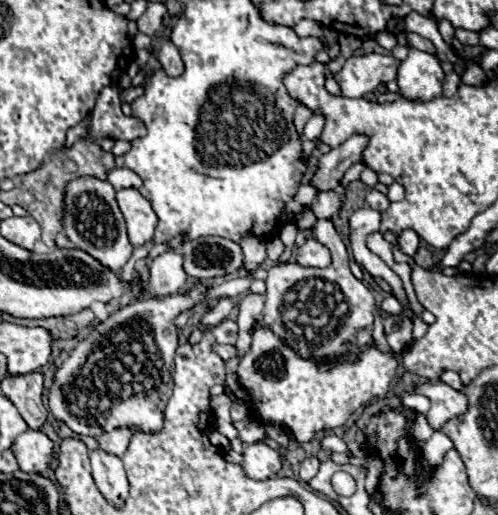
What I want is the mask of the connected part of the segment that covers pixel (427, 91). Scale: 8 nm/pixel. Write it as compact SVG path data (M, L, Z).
M411 48L407 60L403 60L399 66L399 94L411 102L433 100L443 94L443 78L445 74L435 56Z

